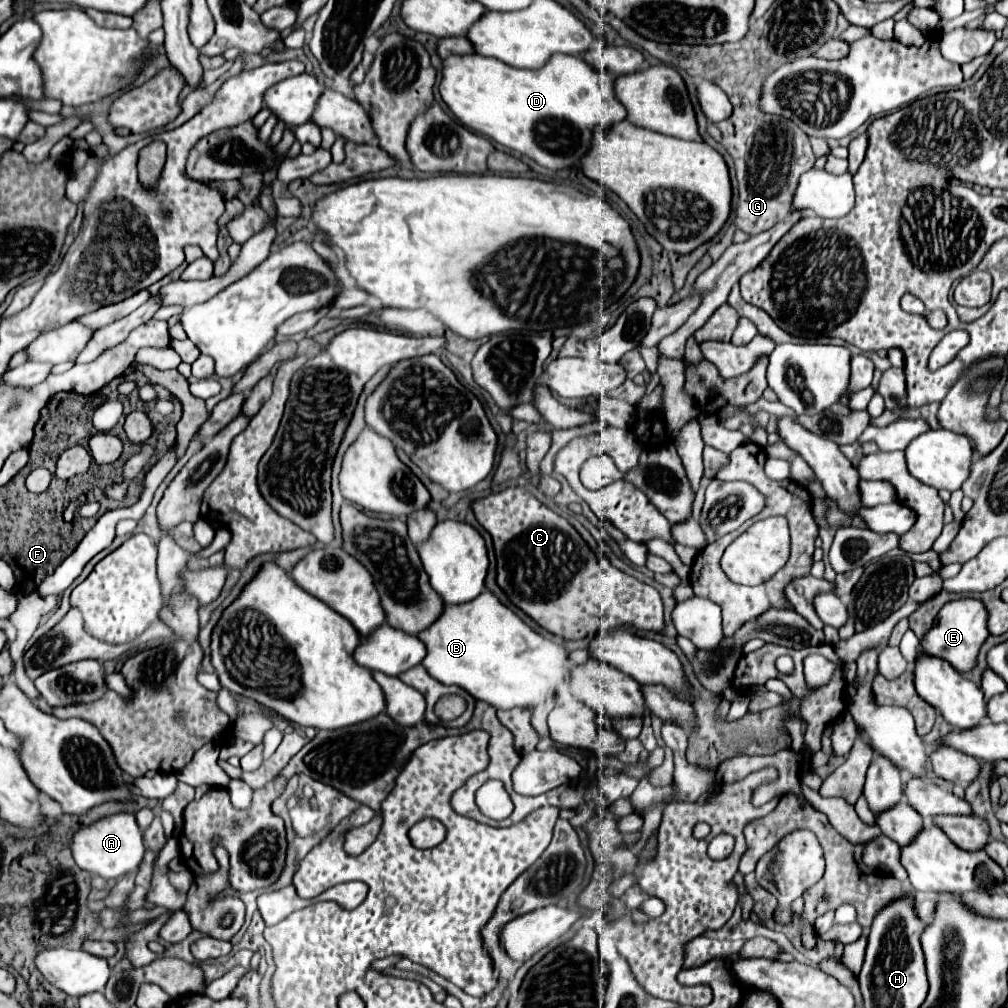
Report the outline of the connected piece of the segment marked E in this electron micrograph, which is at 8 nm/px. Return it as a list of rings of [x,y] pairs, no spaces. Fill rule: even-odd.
[[[973,598],[955,600],[955,602],[945,604],[939,610],[935,624],[927,630],[927,636],[923,636],[923,640],[919,640],[919,654],[947,660],[957,672],[967,672],[975,666],[977,652],[987,636],[989,636],[989,630],[987,630],[985,606]]]

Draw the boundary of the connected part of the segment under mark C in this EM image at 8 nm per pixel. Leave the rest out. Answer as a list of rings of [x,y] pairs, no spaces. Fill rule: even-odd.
[[[505,488],[497,494],[479,498],[471,508],[479,524],[493,538],[497,556],[497,584],[517,608],[521,608],[547,632],[561,636],[563,640],[579,640],[597,634],[601,626],[603,630],[613,630],[623,624],[633,624],[639,630],[655,632],[663,628],[663,602],[659,592],[613,566],[609,568],[609,574],[605,574],[599,568],[595,552],[581,540],[577,530],[563,516],[557,516],[553,510],[541,504],[527,488]]]

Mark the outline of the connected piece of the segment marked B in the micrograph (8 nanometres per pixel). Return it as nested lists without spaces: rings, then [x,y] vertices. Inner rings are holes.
[[[483,590],[483,596],[477,596],[471,600],[471,604],[459,604],[443,606],[443,616],[423,632],[423,636],[417,636],[425,648],[427,656],[423,658],[423,666],[435,680],[447,684],[447,686],[459,686],[467,690],[473,698],[483,700],[495,708],[535,708],[539,702],[543,702],[551,692],[559,690],[561,682],[567,676],[565,668],[565,656],[567,650],[551,640],[545,640],[537,632],[533,632],[517,614],[513,614],[507,606],[503,606],[497,596],[493,596],[489,590]]]

